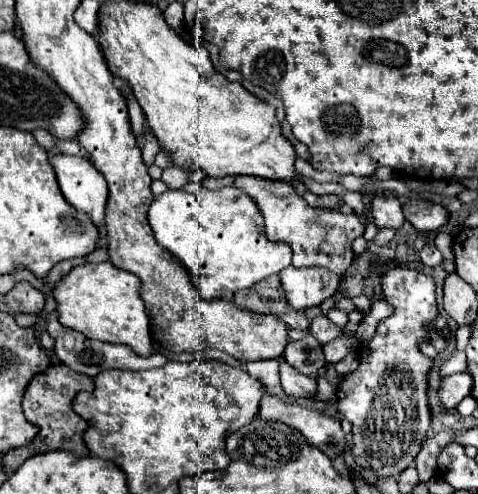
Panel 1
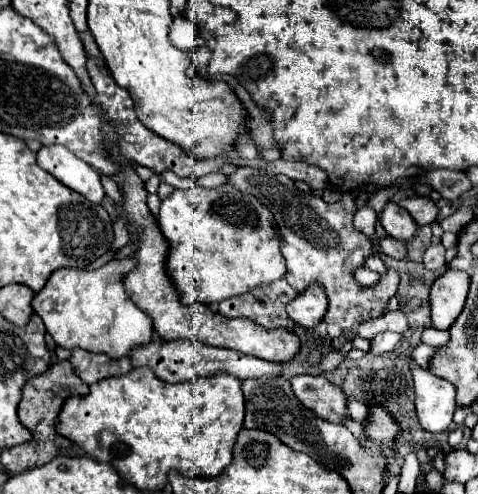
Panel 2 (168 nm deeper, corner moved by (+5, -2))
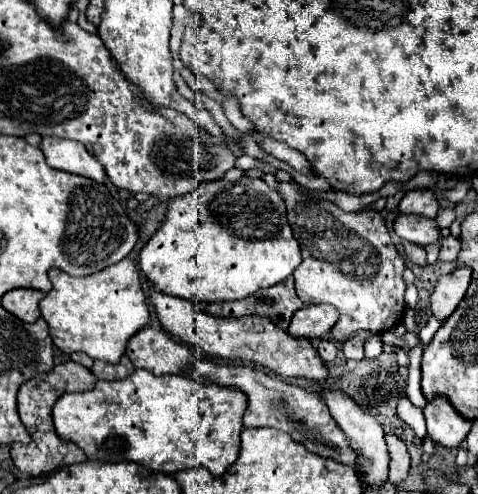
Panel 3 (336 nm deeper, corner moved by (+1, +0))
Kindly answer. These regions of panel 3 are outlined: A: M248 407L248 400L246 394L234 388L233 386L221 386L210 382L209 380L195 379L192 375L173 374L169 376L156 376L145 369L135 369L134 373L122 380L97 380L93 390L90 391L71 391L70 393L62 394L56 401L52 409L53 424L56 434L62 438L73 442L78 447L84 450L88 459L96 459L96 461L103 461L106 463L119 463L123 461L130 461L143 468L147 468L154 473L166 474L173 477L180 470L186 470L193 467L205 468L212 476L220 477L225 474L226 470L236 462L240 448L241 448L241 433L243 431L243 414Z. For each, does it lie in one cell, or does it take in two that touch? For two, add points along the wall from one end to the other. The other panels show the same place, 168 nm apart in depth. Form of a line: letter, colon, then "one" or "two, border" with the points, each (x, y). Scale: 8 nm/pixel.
A: one

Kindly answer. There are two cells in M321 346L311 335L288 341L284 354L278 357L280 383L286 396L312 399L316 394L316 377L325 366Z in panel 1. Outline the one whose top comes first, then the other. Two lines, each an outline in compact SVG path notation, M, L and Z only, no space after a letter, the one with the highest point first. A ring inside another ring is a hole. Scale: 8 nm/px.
M308 335L297 341L288 341L282 357L299 373L316 378L325 366L325 356L321 346L322 344L313 336Z
M278 357L281 387L286 396L312 399L317 391L316 378L299 373L296 368L288 365L283 357Z

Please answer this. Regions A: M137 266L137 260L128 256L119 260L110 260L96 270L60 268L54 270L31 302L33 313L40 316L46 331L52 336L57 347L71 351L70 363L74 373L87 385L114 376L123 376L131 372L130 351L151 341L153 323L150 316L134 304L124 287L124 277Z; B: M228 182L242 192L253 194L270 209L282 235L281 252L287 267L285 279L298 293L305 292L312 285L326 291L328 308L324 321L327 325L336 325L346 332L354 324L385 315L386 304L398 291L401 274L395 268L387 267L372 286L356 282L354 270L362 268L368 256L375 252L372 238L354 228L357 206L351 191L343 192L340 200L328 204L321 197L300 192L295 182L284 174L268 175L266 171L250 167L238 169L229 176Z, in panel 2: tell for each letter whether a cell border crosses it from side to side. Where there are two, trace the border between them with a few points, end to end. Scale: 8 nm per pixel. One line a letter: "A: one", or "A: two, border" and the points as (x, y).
A: two, border (70, 350), (80, 347), (88, 351), (105, 353), (112, 359), (124, 355), (128, 356)
B: one

